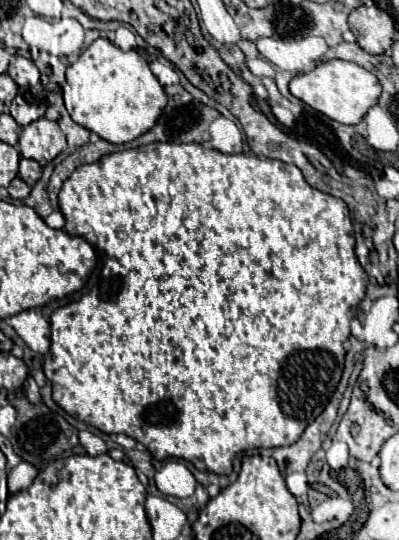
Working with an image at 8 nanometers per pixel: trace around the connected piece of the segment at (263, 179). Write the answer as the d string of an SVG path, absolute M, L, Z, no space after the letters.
M149 143L147 147L141 149L129 149L129 151L117 151L117 153L109 153L105 157L101 157L101 161L93 163L93 165L81 165L77 167L71 177L63 183L61 193L59 193L59 207L61 213L65 215L65 231L69 235L79 235L83 239L87 239L93 247L97 247L103 255L103 277L101 277L101 285L99 291L87 293L83 295L79 301L73 301L61 309L57 309L51 315L51 349L45 353L45 363L43 363L43 371L47 375L47 379L53 383L53 401L63 407L69 415L73 415L75 419L103 431L109 435L117 435L117 433L125 433L133 439L137 439L139 443L143 443L151 455L159 461L165 461L165 457L179 457L185 461L191 461L197 469L201 471L211 471L211 473L219 473L219 475L229 475L233 471L233 459L237 453L247 451L247 449L255 449L255 447L285 447L285 445L293 445L301 433L305 431L305 427L309 423L315 421L315 417L325 409L325 405L329 403L335 387L339 385L341 373L343 373L343 357L345 357L345 349L343 343L349 339L349 323L351 319L357 315L357 307L361 303L361 299L365 297L365 289L367 289L367 273L363 271L363 267L357 261L355 255L355 237L353 237L353 223L349 217L349 209L347 203L343 199L337 199L333 195L327 195L323 191L313 189L305 179L303 173L295 167L295 165L287 165L283 161L277 159L259 159L257 155L225 155L217 149L211 147L203 147L199 143Z

